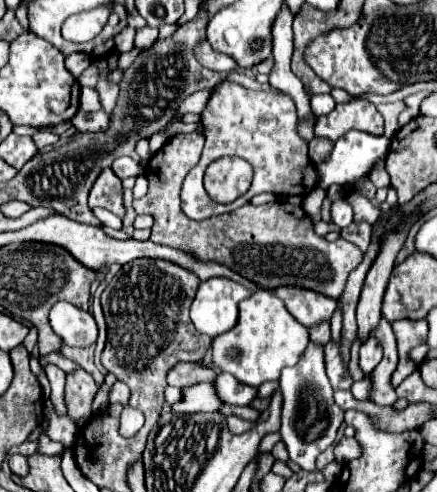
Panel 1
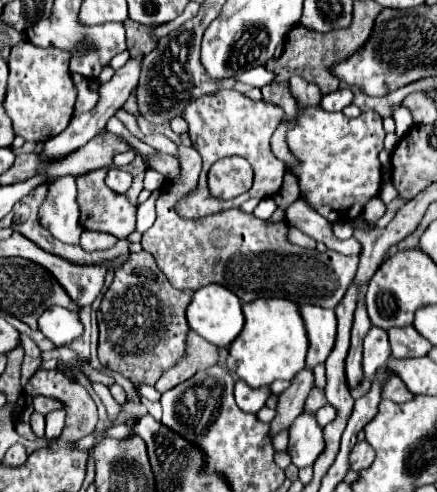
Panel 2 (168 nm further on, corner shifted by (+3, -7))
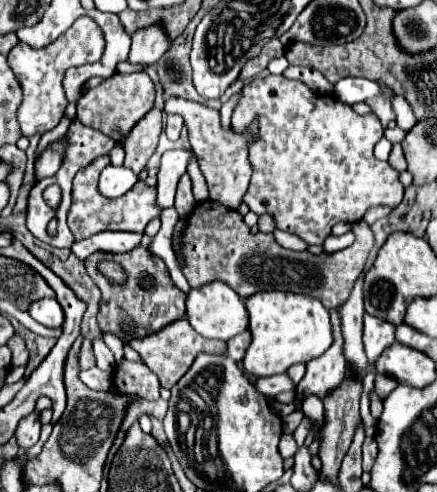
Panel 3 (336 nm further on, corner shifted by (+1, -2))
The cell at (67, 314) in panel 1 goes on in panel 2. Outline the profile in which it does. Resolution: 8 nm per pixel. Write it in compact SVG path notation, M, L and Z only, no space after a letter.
M51 306L39 316L39 330L45 336L57 336L57 344L71 342L79 334L83 334L83 326L79 322L77 312L71 312L61 306Z

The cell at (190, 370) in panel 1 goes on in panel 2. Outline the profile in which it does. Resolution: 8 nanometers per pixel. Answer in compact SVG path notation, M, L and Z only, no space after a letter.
M189 330L187 340L185 340L185 356L175 366L167 368L161 374L161 378L157 380L155 388L159 392L167 392L169 388L189 380L189 376L193 376L193 372L213 366L217 362L217 358L219 358L217 346L209 344L207 340L197 336L193 330Z

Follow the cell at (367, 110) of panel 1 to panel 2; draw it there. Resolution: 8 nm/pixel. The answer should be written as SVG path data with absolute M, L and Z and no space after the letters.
M289 82L267 84L261 94L263 102L275 104L285 112L283 122L293 122L285 140L297 158L297 166L287 166L287 170L299 182L301 200L331 224L359 218L365 204L379 196L381 190L381 162L377 158L385 138L381 116L369 110L359 118L347 118L343 112L327 112L321 106L301 108L289 90Z

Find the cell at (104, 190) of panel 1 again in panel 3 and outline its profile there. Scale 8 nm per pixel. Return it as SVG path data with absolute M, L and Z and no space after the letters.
M103 155L103 159L95 159L95 163L83 167L73 179L73 205L69 211L69 229L73 231L75 239L85 239L89 235L101 233L101 231L133 231L133 233L143 233L145 225L159 217L159 209L155 207L155 187L147 187L143 181L135 183L131 191L117 199L107 199L99 193L97 189L97 179L99 173L109 165L109 155Z

